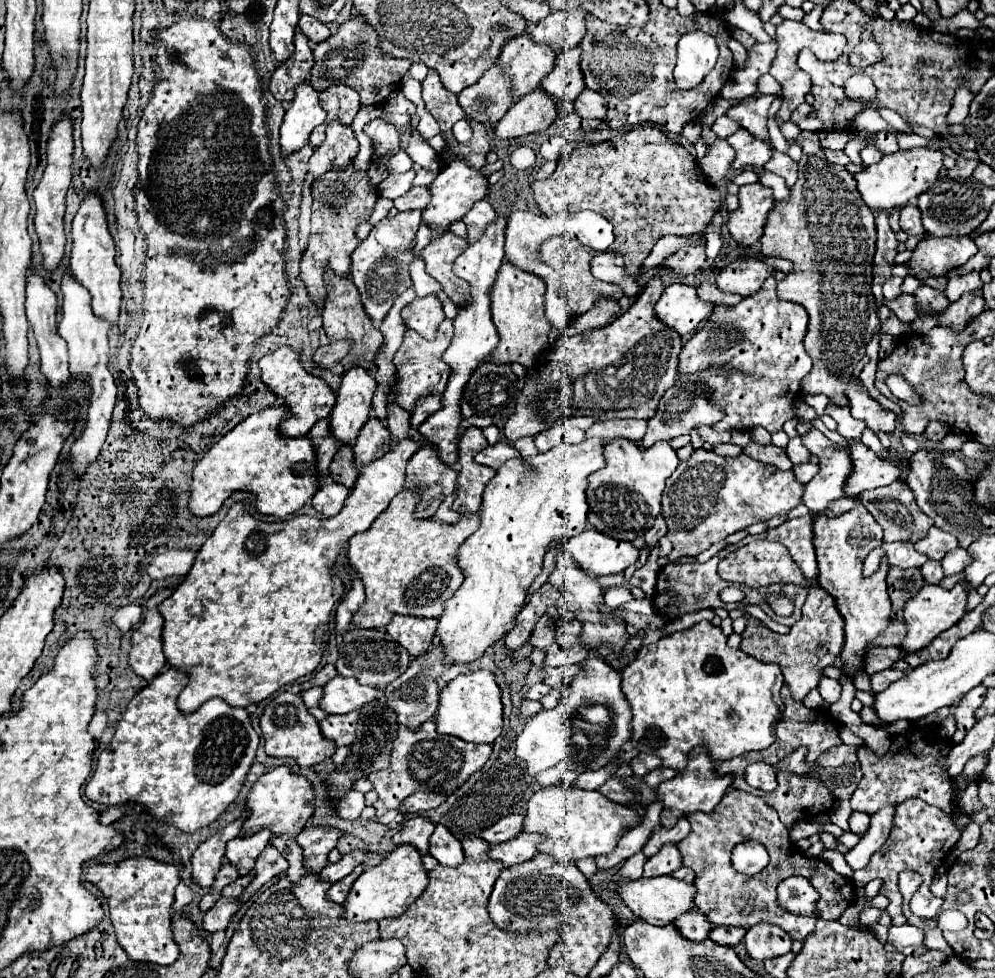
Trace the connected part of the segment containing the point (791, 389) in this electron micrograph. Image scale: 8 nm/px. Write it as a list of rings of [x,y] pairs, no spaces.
[[[774,275],[772,277],[768,277],[766,281],[764,281],[764,285],[762,285],[762,289],[758,291],[758,293],[754,293],[754,295],[750,295],[750,297],[746,297],[746,299],[742,299],[738,305],[718,305],[718,307],[714,307],[714,311],[712,311],[712,315],[706,319],[706,323],[692,335],[692,339],[682,347],[682,351],[680,351],[680,357],[678,357],[678,379],[680,381],[686,381],[686,379],[698,379],[698,373],[700,371],[706,371],[706,369],[726,369],[728,371],[728,377],[708,377],[706,379],[706,389],[710,391],[710,401],[712,403],[716,403],[722,411],[724,411],[724,417],[714,425],[714,429],[716,431],[732,431],[732,429],[736,429],[736,431],[746,431],[746,429],[752,429],[752,427],[756,427],[756,425],[760,425],[760,427],[764,427],[766,431],[770,431],[770,433],[776,433],[776,431],[780,431],[782,429],[782,425],[784,425],[784,421],[788,421],[788,419],[794,419],[796,417],[796,411],[792,409],[794,407],[794,401],[800,397],[800,381],[802,381],[802,377],[810,371],[810,367],[812,367],[812,359],[810,359],[810,355],[806,355],[806,349],[804,349],[804,335],[806,335],[806,327],[808,327],[808,313],[806,313],[806,309],[802,307],[802,305],[798,305],[798,303],[790,303],[790,301],[782,301],[782,299],[778,299],[778,295],[776,295],[776,279],[774,279]]]

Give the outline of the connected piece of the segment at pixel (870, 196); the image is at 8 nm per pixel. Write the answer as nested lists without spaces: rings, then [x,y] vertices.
[[[914,147],[910,151],[896,151],[892,155],[884,155],[880,163],[868,165],[864,171],[854,173],[856,189],[862,195],[862,201],[872,211],[890,211],[902,209],[906,203],[912,203],[918,195],[930,191],[930,187],[938,179],[938,171],[942,169],[942,151],[932,151],[928,147]]]

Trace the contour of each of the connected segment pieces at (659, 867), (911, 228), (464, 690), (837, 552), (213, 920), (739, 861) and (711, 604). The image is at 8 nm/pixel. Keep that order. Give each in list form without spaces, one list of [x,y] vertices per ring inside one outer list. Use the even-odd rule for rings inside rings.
[[[664,845],[654,857],[650,857],[644,865],[644,877],[670,875],[682,867],[682,857],[678,855],[676,845]]]
[[[906,205],[900,211],[900,229],[906,231],[908,235],[924,235],[922,223],[920,223],[920,213],[916,205]]]
[[[480,669],[468,675],[458,675],[440,693],[440,705],[436,711],[436,731],[440,735],[460,737],[470,743],[494,743],[502,731],[502,701],[500,687],[494,681],[494,673]]]
[[[860,499],[856,501],[856,507],[852,511],[840,517],[828,519],[824,515],[816,515],[814,547],[820,569],[818,581],[820,587],[834,597],[836,607],[844,617],[844,649],[840,653],[840,659],[844,661],[844,669],[850,677],[862,671],[868,641],[878,637],[888,627],[890,619],[890,597],[886,591],[888,565],[882,565],[882,569],[878,569],[874,577],[862,577],[862,561],[866,559],[866,553],[870,553],[870,549],[878,545],[882,545],[882,527],[874,521]]]
[[[218,899],[216,905],[204,915],[204,931],[208,933],[216,933],[216,931],[224,931],[232,919],[232,915],[238,911],[238,903],[236,899]]]
[[[744,843],[734,847],[734,869],[746,875],[756,875],[766,867],[766,851],[764,847],[756,847],[756,843]]]
[[[714,555],[710,561],[706,563],[668,563],[658,571],[658,583],[656,583],[656,595],[654,595],[654,607],[658,611],[658,615],[664,617],[664,605],[670,607],[672,617],[664,617],[666,621],[674,621],[678,617],[674,617],[674,613],[690,613],[690,611],[700,611],[700,609],[734,609],[736,605],[726,605],[718,595],[724,587],[730,587],[730,581],[720,579],[720,575],[716,573],[716,565],[720,563],[724,555]],[[666,591],[666,595],[664,595]]]

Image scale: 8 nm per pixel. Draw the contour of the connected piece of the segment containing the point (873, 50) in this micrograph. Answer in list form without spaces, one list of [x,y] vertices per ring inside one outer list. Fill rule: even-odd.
[[[864,31],[860,37],[860,43],[856,45],[856,55],[848,55],[848,63],[854,67],[868,67],[882,59],[882,49],[874,39],[872,31]]]

